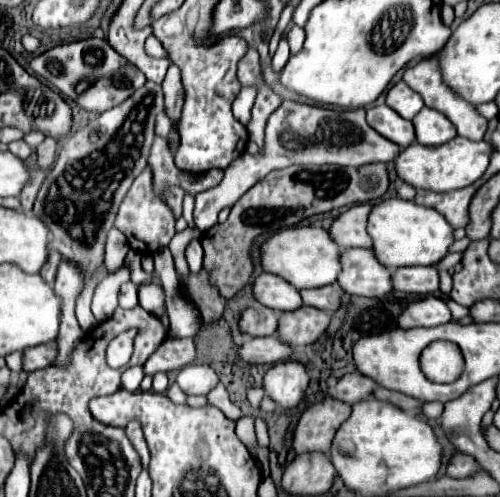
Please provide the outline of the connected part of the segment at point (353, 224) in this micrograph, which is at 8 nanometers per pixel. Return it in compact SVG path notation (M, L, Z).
M363 203L341 213L329 229L329 235L333 237L333 241L343 249L349 249L349 247L369 249L373 245L373 239L367 233L367 221L369 221L371 209L373 205Z

